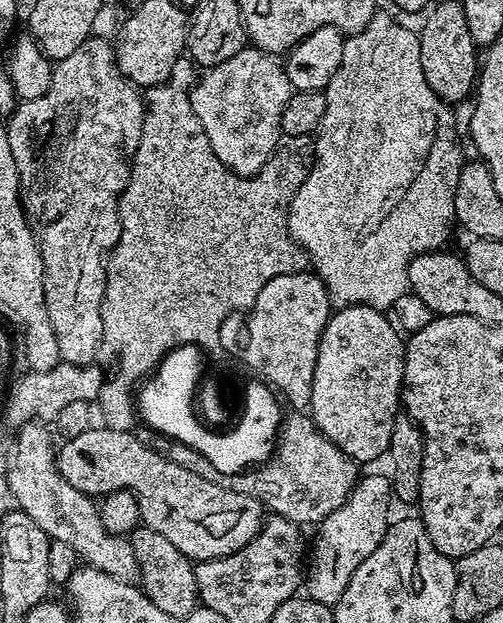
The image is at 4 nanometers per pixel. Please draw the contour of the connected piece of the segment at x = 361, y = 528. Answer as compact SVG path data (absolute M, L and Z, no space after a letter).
M365 476L358 479L353 493L335 510L335 514L327 514L321 523L316 525L317 537L311 540L311 551L307 556L307 575L303 580L303 588L309 599L335 606L339 598L343 598L343 590L347 590L347 582L351 582L351 574L363 566L366 558L371 558L375 546L383 542L385 531L391 523L389 516L389 500L393 496L393 485L390 477Z

